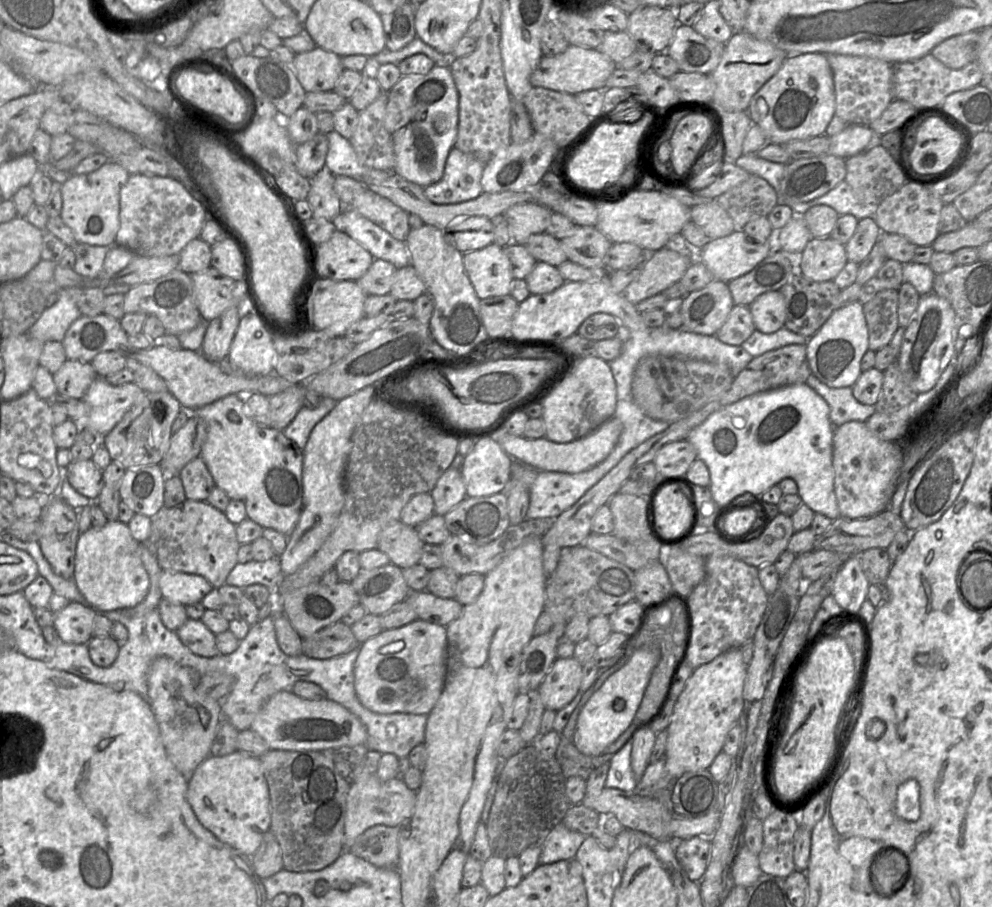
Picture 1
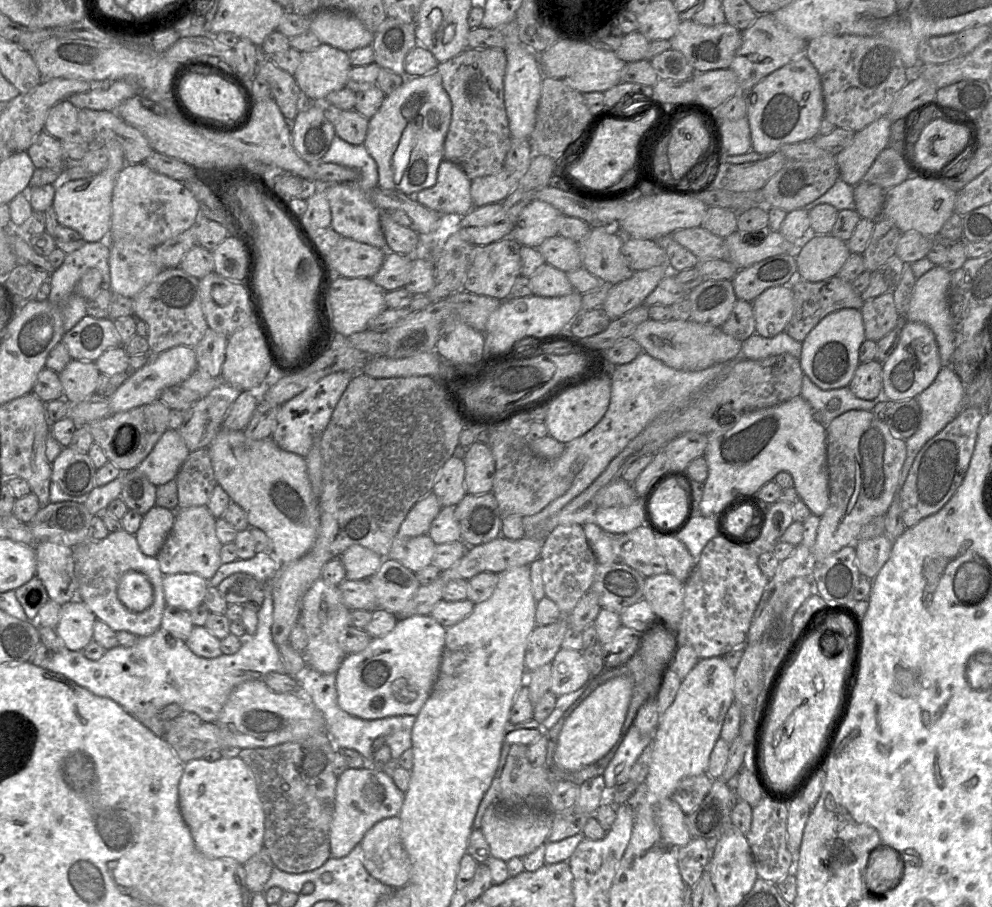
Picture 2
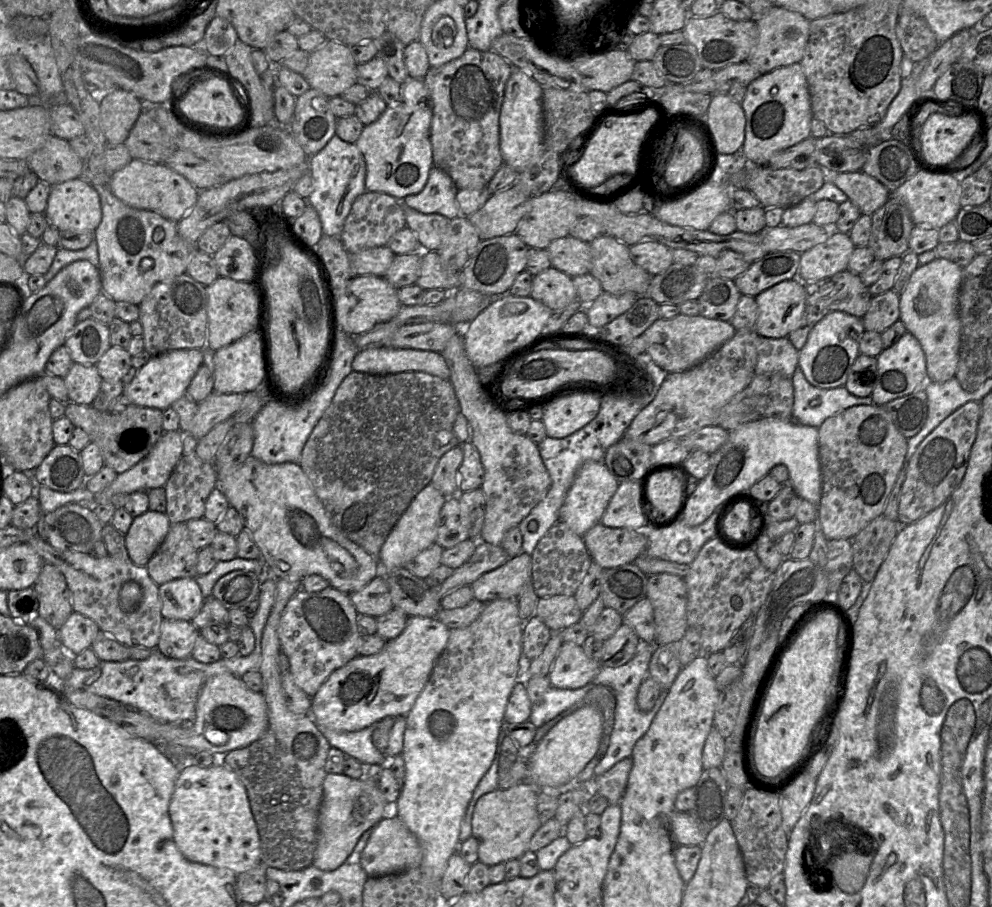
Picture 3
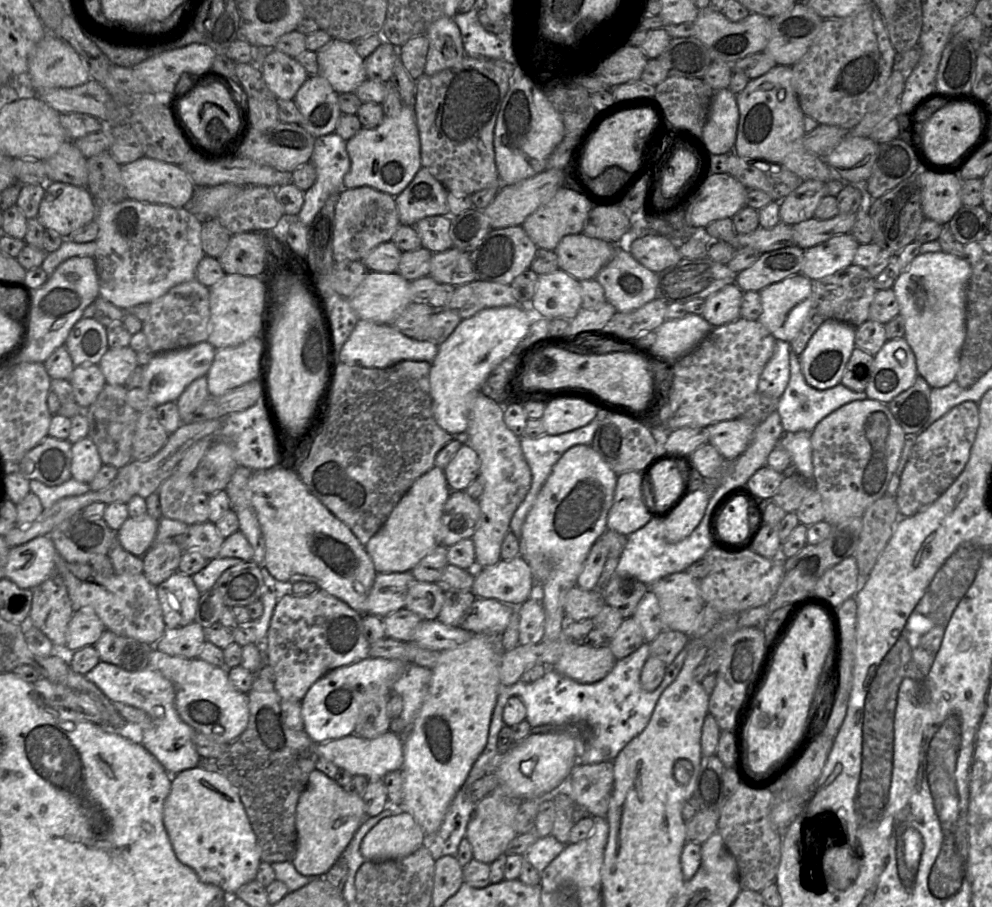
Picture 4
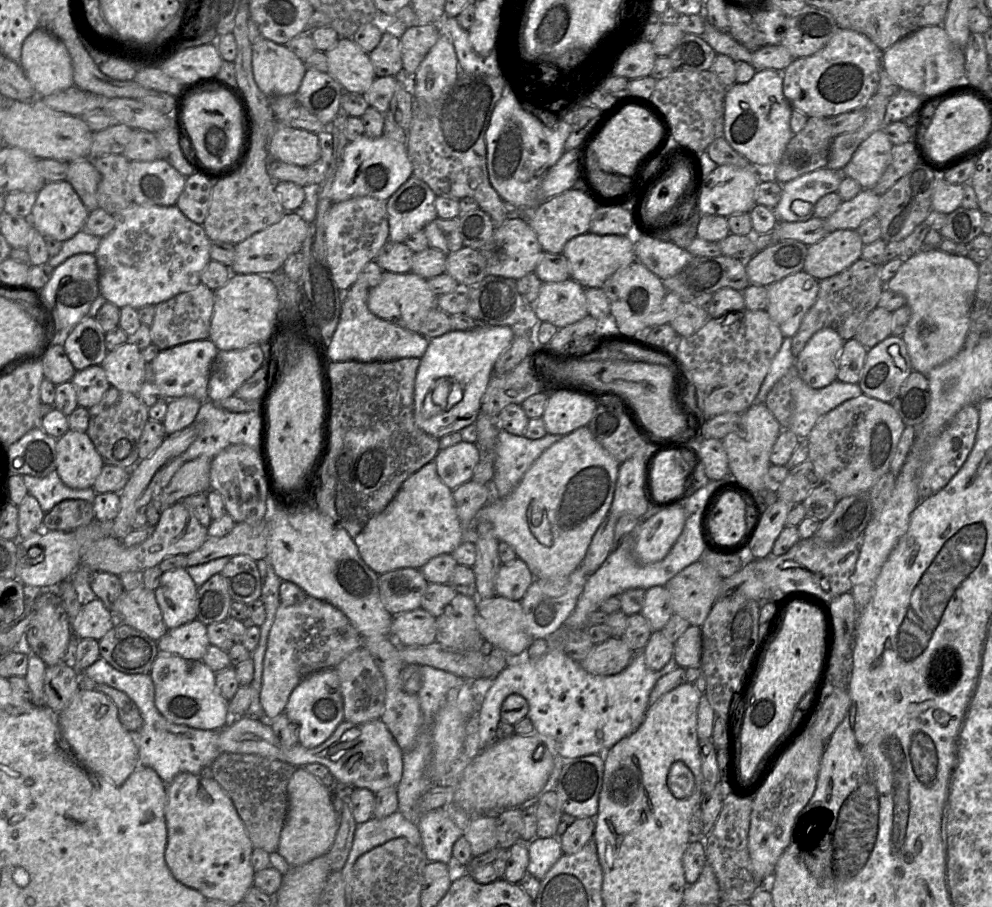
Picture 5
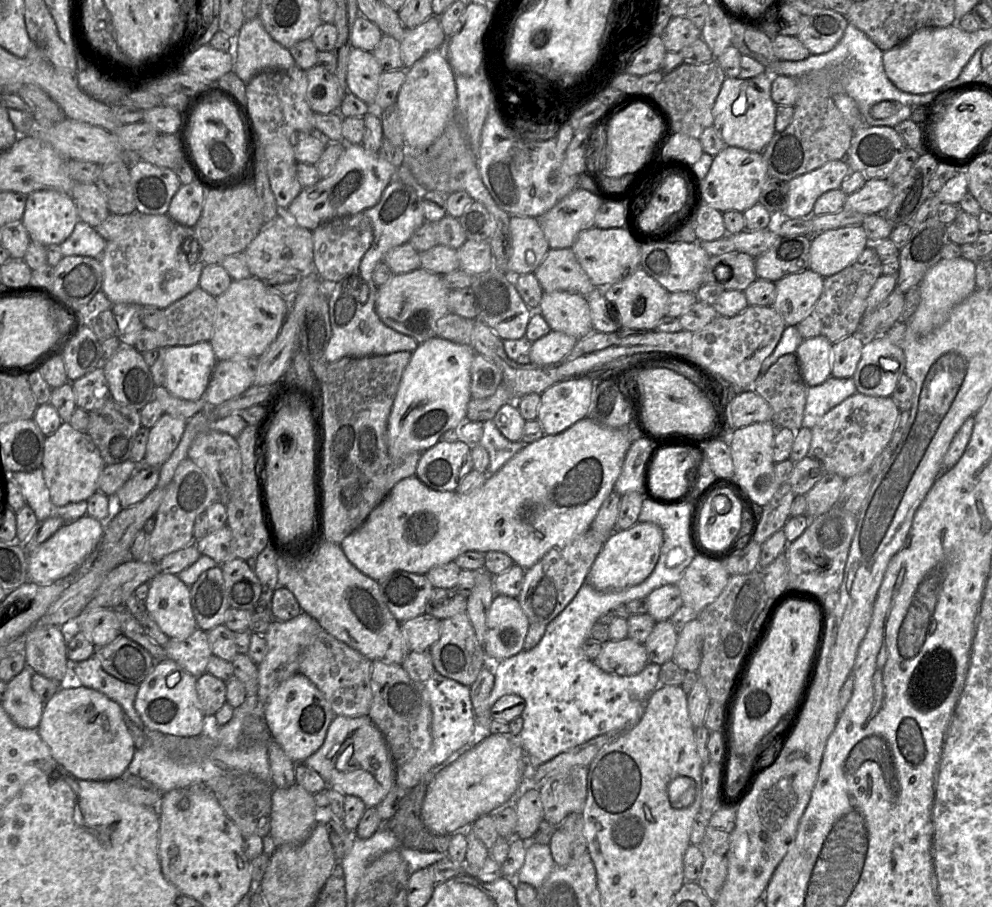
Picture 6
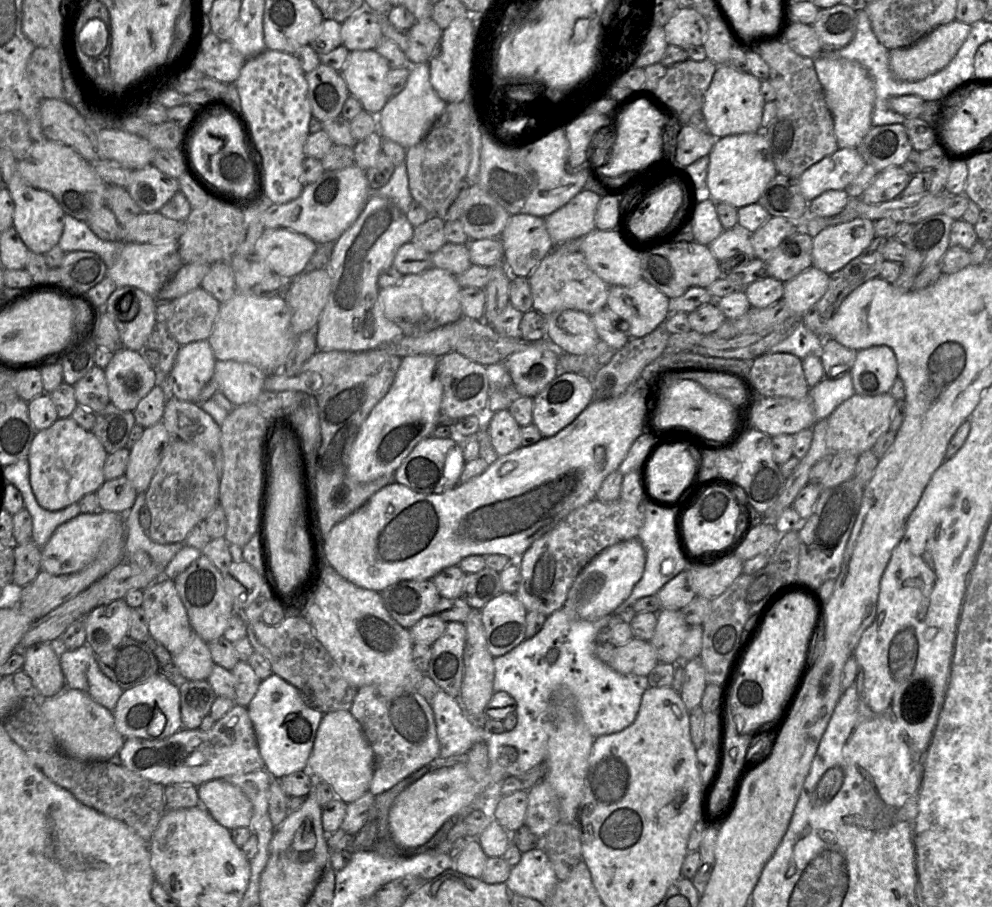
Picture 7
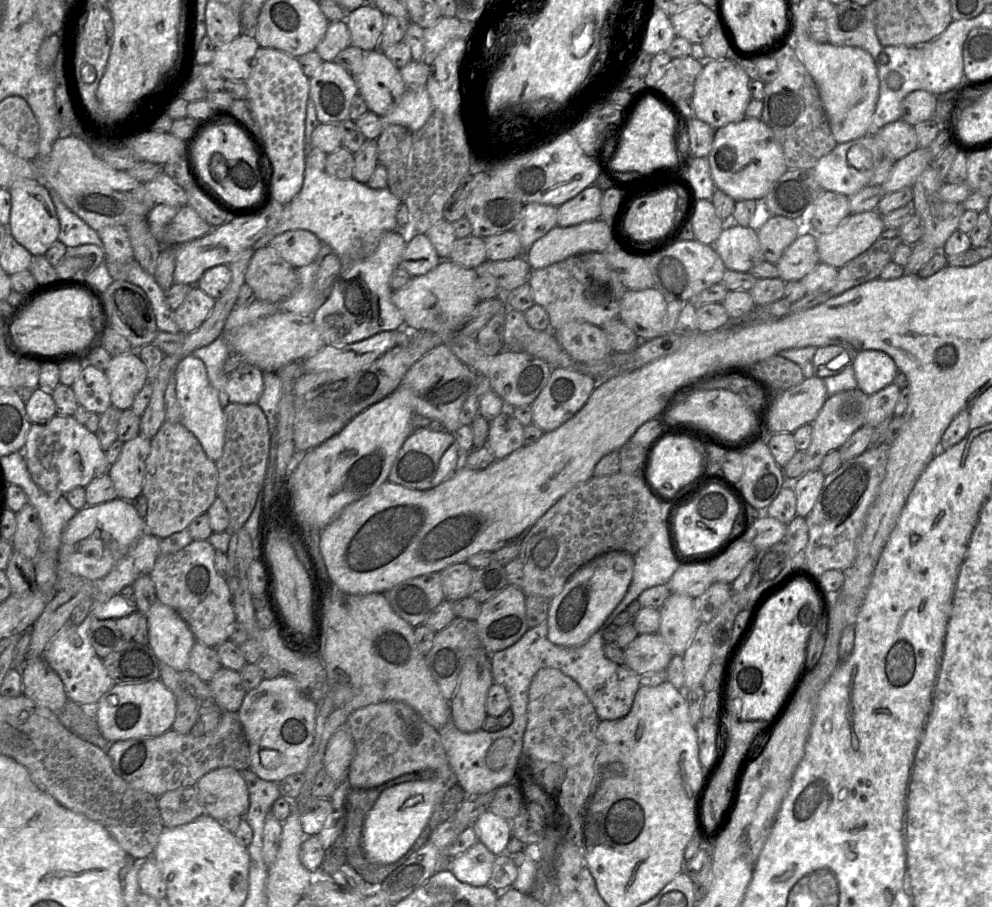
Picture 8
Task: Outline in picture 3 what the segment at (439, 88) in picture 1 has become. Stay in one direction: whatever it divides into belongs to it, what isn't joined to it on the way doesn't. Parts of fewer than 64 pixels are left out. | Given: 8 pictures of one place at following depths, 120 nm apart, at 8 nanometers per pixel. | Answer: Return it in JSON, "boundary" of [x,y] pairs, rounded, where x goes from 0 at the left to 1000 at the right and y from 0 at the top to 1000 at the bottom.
{"boundary":[[[411,86],[405,93],[401,109],[390,116],[378,135],[367,139],[358,159],[369,180],[369,211],[384,212],[406,221],[428,206],[438,183],[433,155],[435,126],[435,114],[426,87]]]}

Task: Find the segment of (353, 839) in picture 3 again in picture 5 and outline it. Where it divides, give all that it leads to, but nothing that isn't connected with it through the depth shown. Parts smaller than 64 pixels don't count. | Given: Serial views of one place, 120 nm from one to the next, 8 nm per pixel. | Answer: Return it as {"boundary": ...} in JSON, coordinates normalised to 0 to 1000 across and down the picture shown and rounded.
{"boundary":[[[299,847],[291,861],[289,874],[290,893],[280,939],[293,956],[298,956],[331,940],[341,916],[341,903],[332,869],[307,847]]]}

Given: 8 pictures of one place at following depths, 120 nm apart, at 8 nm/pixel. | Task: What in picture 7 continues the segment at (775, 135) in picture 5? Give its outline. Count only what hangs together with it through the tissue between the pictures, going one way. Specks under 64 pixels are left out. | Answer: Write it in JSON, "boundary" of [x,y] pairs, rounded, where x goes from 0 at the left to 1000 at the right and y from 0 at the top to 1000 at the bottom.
{"boundary":[[[733,71],[723,72],[718,89],[711,101],[708,125],[716,148],[721,152],[767,143],[771,110],[767,103],[768,89],[755,79],[747,79]]]}

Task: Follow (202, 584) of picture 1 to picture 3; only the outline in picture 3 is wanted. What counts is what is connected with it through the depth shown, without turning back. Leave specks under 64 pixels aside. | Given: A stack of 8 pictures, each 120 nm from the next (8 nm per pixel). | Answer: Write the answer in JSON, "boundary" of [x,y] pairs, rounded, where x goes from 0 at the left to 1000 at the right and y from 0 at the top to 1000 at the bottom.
{"boundary":[[[184,636],[160,645],[164,681],[194,685],[207,658],[198,638]]]}

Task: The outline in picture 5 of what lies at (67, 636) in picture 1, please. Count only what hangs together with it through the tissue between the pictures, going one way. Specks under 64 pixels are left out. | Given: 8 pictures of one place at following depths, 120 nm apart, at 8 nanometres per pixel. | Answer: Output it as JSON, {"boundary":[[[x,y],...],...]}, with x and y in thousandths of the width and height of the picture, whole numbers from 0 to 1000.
{"boundary":[[[101,660],[86,663],[73,686],[73,698],[79,705],[98,707],[117,689],[117,684]]]}

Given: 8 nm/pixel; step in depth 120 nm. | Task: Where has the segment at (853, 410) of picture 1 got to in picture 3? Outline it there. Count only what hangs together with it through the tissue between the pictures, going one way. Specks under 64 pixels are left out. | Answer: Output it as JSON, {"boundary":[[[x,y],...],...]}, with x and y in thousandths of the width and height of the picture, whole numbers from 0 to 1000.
{"boundary":[[[805,404],[799,411],[798,421],[800,429],[798,462],[807,469],[826,472],[834,461],[859,448],[881,447],[878,437],[861,437],[851,426],[830,429],[818,424]]]}

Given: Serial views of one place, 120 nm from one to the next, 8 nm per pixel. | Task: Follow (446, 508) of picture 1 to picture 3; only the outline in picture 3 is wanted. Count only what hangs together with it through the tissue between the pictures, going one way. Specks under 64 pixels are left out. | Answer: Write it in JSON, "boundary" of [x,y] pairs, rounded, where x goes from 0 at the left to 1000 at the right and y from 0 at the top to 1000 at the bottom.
{"boundary":[[[465,490],[457,493],[443,506],[434,533],[449,547],[462,545],[462,517],[467,507]]]}

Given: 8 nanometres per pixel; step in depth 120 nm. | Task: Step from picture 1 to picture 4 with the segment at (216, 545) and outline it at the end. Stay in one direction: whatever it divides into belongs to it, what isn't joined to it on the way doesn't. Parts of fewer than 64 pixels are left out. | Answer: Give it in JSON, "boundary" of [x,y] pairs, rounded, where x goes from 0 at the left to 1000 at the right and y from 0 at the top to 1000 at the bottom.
{"boundary":[[[177,598],[156,599],[144,613],[144,633],[156,646],[179,631],[185,607]]]}

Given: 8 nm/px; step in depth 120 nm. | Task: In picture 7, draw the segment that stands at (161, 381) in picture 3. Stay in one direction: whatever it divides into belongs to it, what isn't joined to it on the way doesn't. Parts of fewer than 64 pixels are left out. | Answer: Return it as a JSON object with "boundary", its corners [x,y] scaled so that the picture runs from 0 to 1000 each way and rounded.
{"boundary":[[[210,375],[183,380],[166,419],[169,437],[198,443],[202,432],[216,413],[218,398]]]}

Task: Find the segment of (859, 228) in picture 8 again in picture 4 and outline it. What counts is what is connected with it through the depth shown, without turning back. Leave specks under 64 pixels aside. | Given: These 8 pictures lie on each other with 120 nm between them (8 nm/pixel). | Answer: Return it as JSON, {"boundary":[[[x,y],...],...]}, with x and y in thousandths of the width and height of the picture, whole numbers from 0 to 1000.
{"boundary":[[[858,257],[837,262],[810,275],[807,301],[818,309],[825,309],[860,291],[866,267]]]}

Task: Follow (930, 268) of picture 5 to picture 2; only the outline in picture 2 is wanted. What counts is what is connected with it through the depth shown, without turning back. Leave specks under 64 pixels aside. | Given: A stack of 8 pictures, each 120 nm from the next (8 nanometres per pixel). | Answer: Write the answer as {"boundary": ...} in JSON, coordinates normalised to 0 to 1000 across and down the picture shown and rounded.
{"boundary":[[[943,292],[942,295],[924,307],[912,347],[914,354],[930,356],[939,363],[945,377],[950,405],[959,404],[962,388],[960,345],[956,334],[958,309],[959,300],[947,292]]]}

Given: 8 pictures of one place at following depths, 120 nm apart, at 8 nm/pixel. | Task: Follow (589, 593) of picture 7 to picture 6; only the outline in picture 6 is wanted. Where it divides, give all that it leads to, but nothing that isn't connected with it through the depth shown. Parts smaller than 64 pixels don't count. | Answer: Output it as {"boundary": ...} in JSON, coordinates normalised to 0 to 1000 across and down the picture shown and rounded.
{"boundary":[[[656,576],[641,577],[632,584],[620,584],[601,614],[592,639],[603,652],[624,652],[647,643],[662,623],[668,600],[667,583]]]}

